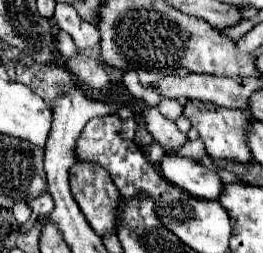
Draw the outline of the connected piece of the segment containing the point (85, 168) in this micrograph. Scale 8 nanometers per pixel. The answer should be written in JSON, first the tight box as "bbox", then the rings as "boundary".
{"bbox":[69,161,119,235],"boundary":[[[77,161],[69,171],[71,193],[87,223],[97,235],[115,233],[115,207],[119,205],[119,189],[111,175],[91,161]]]}

